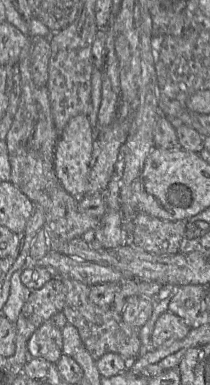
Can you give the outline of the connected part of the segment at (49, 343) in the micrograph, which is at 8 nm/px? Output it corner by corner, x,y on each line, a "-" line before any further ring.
52,319
47,320
32,334
27,348
30,357
42,358
56,364
63,354
62,330

